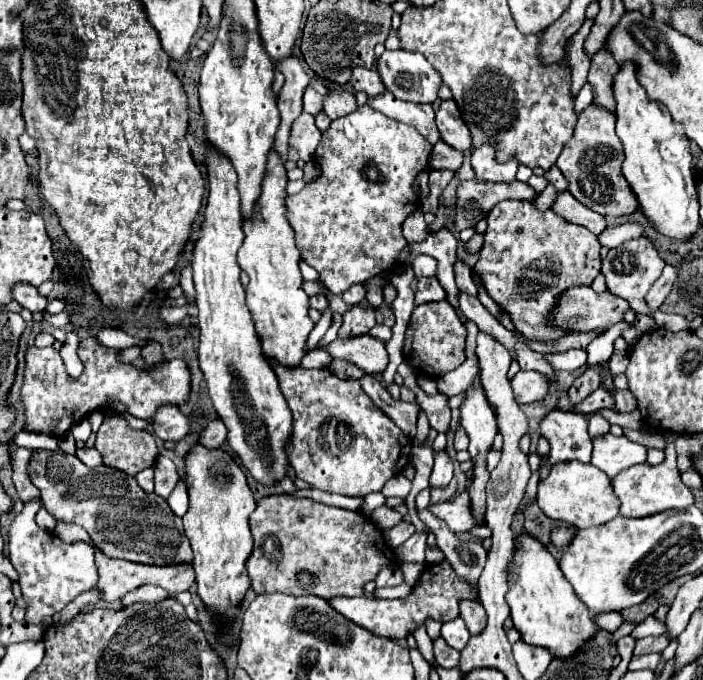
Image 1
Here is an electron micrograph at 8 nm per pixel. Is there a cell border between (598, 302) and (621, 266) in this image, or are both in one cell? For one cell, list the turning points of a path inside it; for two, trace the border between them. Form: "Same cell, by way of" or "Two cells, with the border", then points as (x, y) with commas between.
Two cells, with the border (607, 290), (610, 293), (614, 293), (614, 295), (618, 295), (618, 297), (626, 298), (626, 301), (630, 302), (631, 310)

